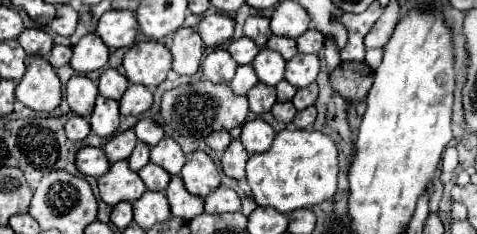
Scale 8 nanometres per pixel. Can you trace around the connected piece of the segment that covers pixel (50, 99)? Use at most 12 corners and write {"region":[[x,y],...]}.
{"region":[[26,56],[16,100],[36,112],[60,106],[62,86],[46,58]]}

